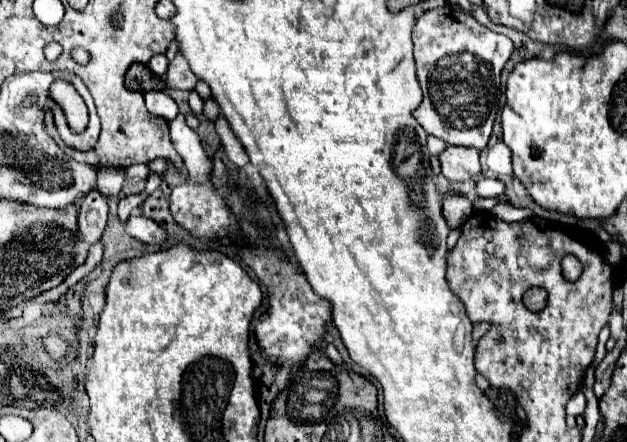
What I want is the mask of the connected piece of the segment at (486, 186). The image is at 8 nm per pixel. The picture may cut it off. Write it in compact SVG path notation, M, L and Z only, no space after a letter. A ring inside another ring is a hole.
M482 178L482 180L478 180L476 190L478 190L480 198L498 198L500 194L504 194L504 184L500 180Z

